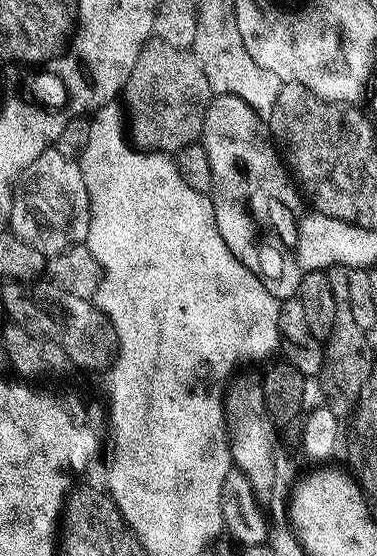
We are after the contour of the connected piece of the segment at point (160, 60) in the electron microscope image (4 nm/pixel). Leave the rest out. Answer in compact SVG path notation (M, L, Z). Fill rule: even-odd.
M156 38L150 39L143 46L123 89L124 99L129 99L133 107L131 132L137 135L136 143L152 146L165 154L176 154L183 146L198 143L209 101L214 95L196 56L184 48L167 46L167 42Z

